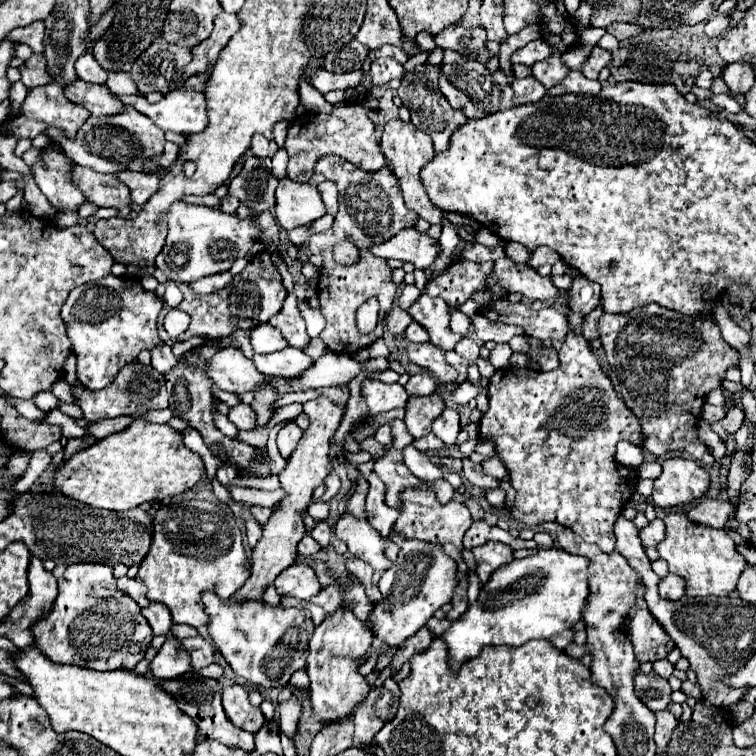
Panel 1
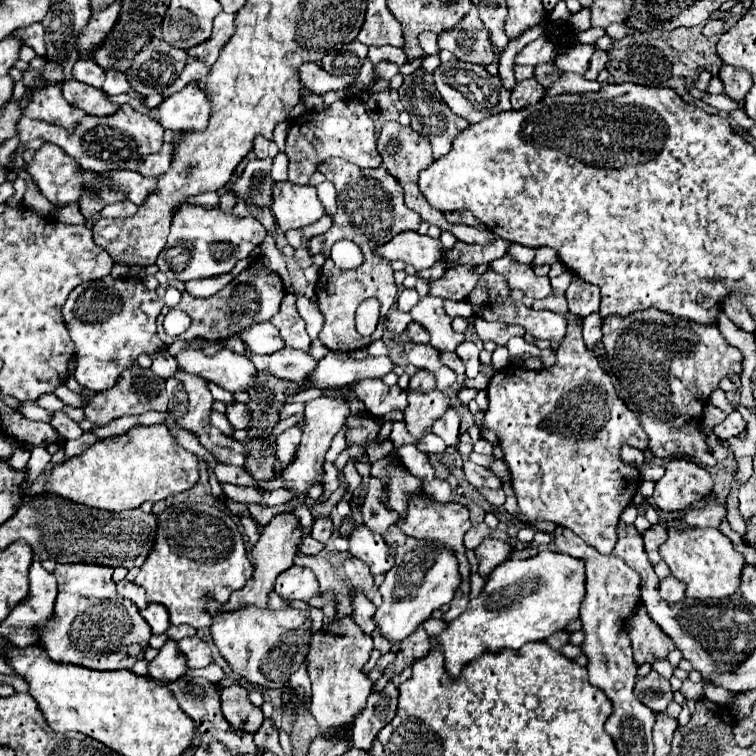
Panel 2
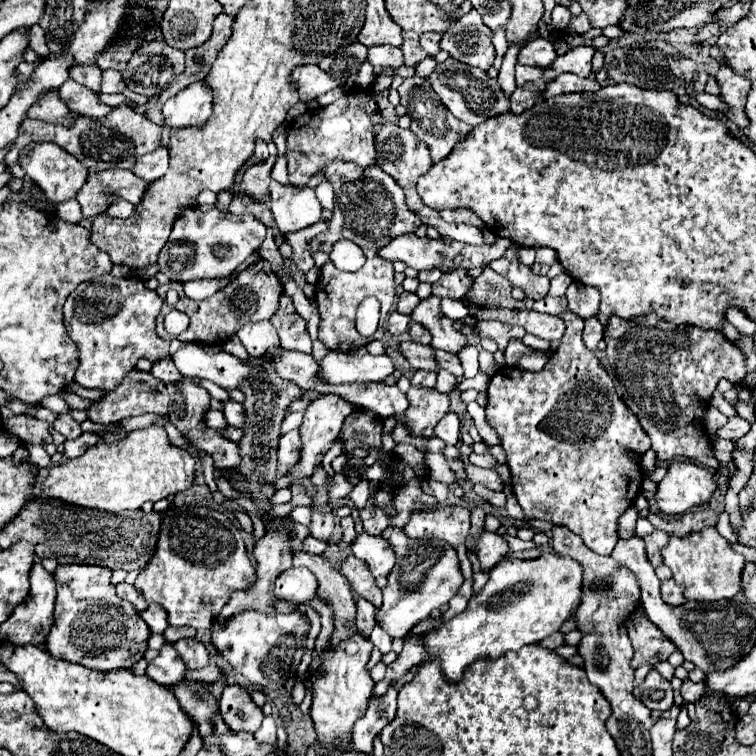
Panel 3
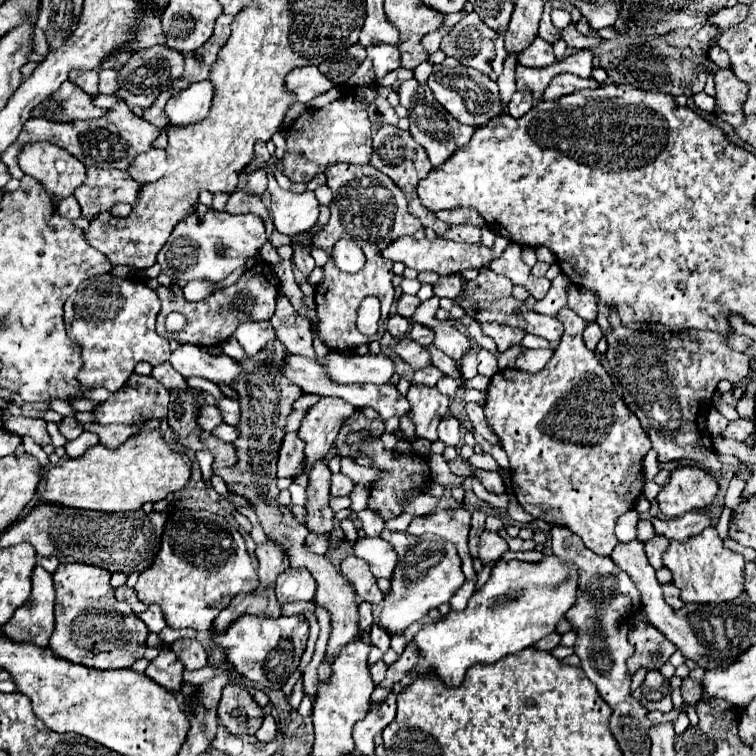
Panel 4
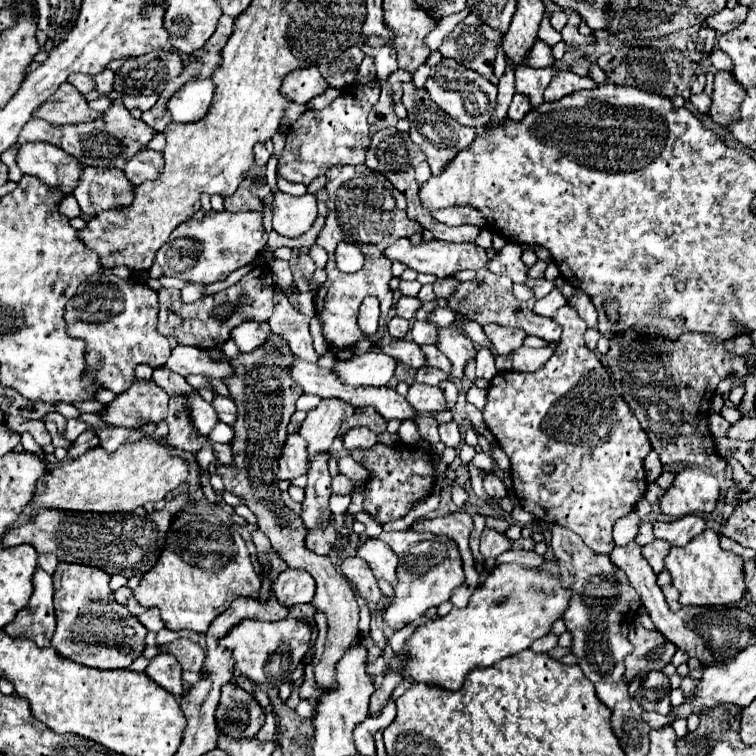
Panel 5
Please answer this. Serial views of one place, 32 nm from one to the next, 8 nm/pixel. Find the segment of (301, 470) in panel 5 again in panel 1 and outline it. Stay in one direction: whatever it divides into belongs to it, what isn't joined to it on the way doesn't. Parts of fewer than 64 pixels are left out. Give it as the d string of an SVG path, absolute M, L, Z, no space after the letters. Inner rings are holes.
M290 422L288 426L284 426L278 434L278 450L280 450L280 456L284 460L288 460L288 456L296 450L296 444L302 436L302 430L296 426L296 422Z

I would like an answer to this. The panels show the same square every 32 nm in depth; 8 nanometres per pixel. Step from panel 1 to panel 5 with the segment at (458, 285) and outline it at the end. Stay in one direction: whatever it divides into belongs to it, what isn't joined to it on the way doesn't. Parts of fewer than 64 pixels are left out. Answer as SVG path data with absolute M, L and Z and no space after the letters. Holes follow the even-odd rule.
M442 278L442 280L436 280L434 282L434 294L440 296L440 298L450 298L454 294L454 288L458 286L460 282L454 280L454 278Z

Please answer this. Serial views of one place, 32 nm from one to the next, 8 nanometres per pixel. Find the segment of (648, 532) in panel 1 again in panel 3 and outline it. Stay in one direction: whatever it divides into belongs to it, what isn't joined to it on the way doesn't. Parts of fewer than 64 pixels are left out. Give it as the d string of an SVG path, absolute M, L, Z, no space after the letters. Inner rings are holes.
M654 530L654 534L650 534L646 538L646 554L648 554L648 560L650 564L656 568L662 564L662 556L660 556L660 550L668 544L668 536L664 532L658 532Z

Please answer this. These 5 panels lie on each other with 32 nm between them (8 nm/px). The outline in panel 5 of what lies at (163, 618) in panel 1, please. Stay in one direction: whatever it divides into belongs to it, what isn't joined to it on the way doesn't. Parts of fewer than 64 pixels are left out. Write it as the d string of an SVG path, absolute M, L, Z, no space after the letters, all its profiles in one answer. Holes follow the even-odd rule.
M148 608L140 618L140 622L144 622L144 628L150 632L158 632L164 628L164 622L160 618L160 610L158 608Z

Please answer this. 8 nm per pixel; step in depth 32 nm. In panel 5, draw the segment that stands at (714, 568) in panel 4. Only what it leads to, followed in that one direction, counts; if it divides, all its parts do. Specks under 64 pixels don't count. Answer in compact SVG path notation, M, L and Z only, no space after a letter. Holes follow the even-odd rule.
M704 530L698 538L682 548L672 548L666 562L666 570L672 576L672 584L680 592L682 606L732 606L746 594L742 558L720 548L720 538L712 530Z

